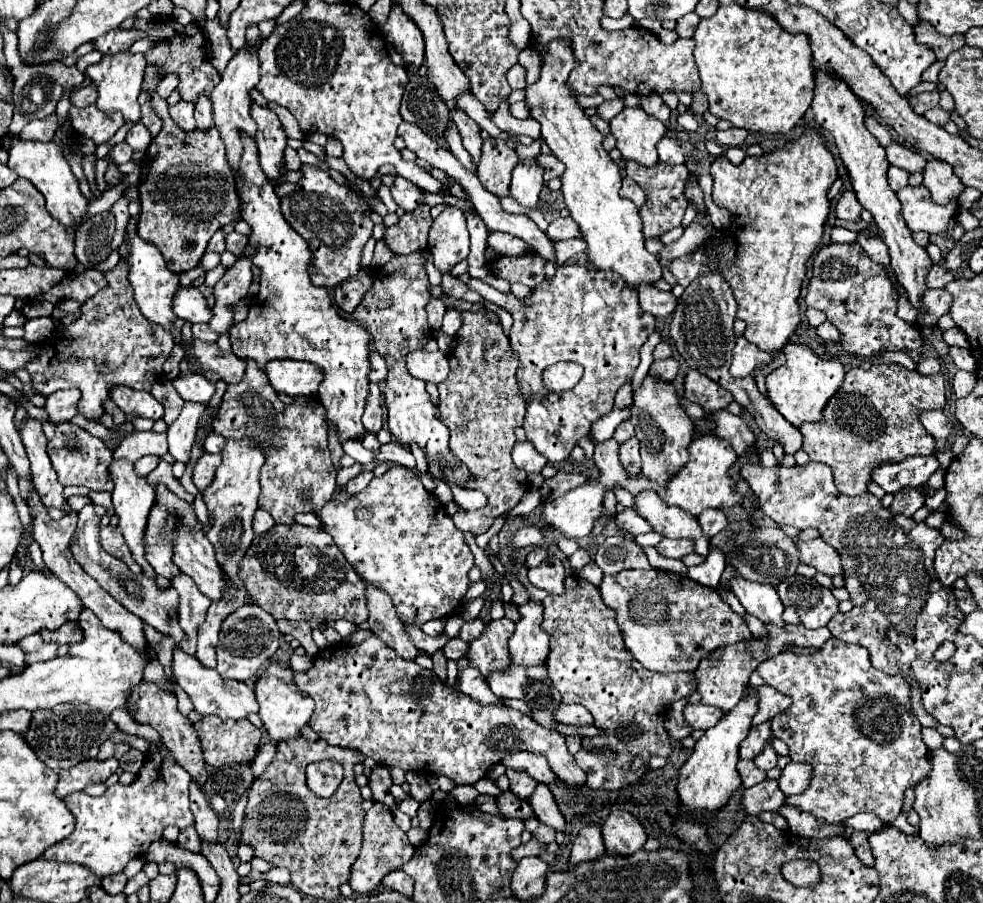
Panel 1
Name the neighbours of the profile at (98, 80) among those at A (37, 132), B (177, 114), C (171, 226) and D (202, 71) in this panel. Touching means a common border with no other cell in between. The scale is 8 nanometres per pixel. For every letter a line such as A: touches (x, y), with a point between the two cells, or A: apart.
A: apart
B: apart
C: touches (143, 77)
D: touches (145, 59)

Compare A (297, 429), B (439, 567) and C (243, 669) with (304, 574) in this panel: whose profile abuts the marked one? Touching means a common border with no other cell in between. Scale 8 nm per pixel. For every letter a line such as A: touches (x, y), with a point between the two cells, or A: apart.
A: touches (285, 524)
B: touches (342, 553)
C: touches (265, 610)

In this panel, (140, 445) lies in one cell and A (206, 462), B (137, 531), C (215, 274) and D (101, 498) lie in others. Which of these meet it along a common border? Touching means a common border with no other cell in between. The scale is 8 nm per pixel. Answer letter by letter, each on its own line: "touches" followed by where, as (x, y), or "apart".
A: apart
B: touches (122, 459)
C: apart
D: apart

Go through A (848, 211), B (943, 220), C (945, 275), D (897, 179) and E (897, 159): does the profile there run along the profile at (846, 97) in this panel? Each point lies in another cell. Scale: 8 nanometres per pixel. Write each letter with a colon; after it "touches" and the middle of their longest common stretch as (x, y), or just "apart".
A: touches (858, 199)
B: touches (901, 213)
C: touches (925, 275)
D: touches (888, 183)
E: touches (886, 157)

